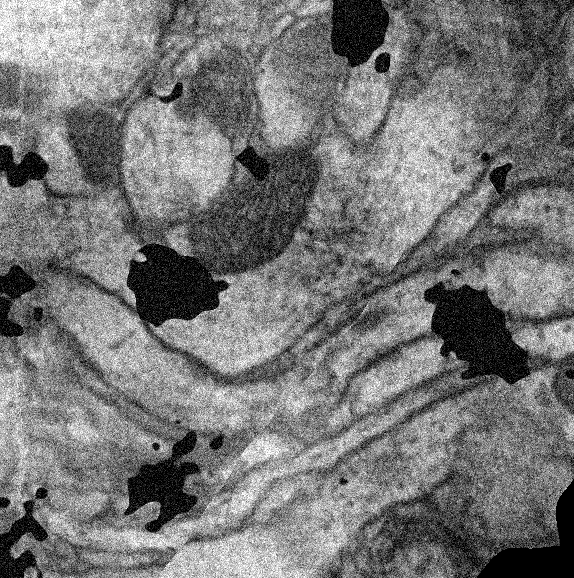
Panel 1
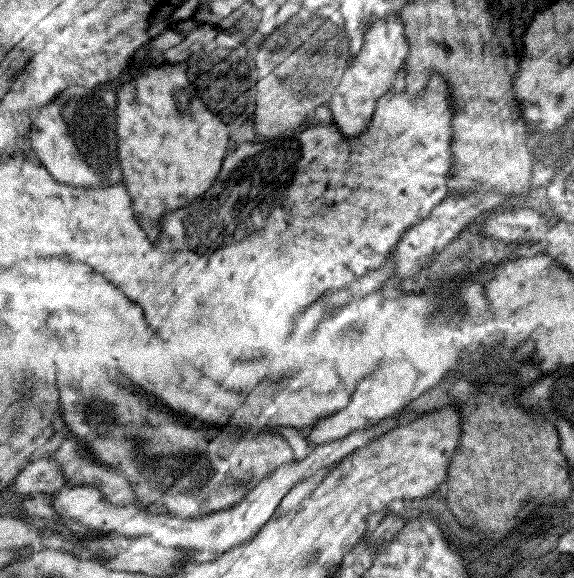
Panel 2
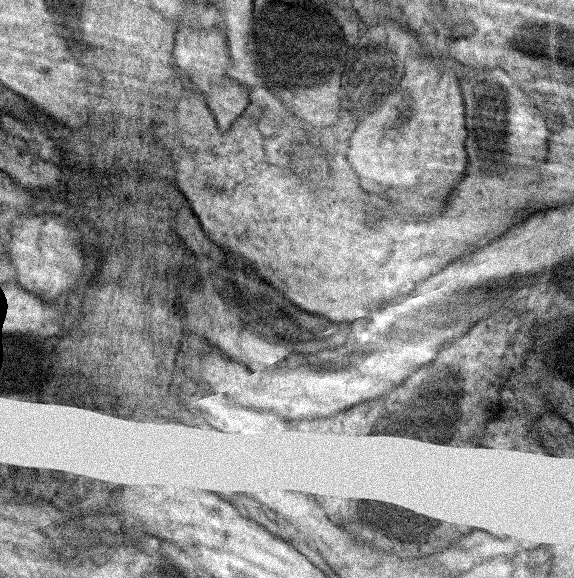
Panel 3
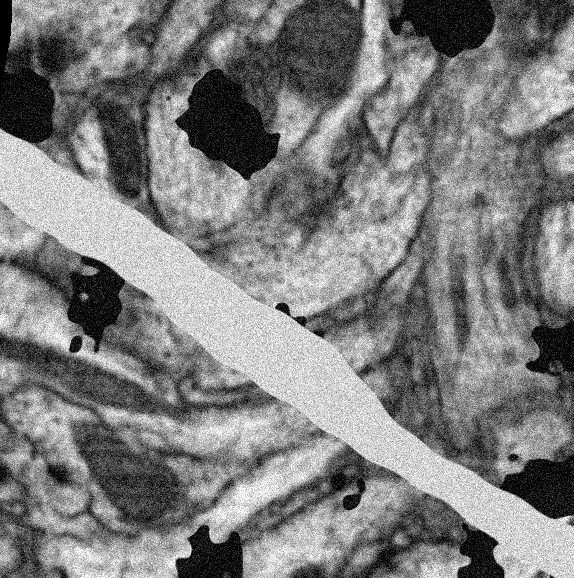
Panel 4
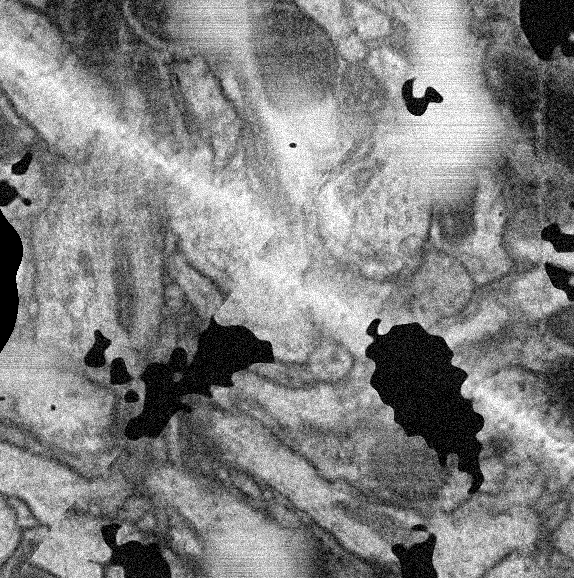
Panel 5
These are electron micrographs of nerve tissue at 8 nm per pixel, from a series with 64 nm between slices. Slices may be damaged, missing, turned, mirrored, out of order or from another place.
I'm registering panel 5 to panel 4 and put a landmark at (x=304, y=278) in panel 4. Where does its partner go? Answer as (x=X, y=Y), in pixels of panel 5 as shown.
(x=267, y=297)

